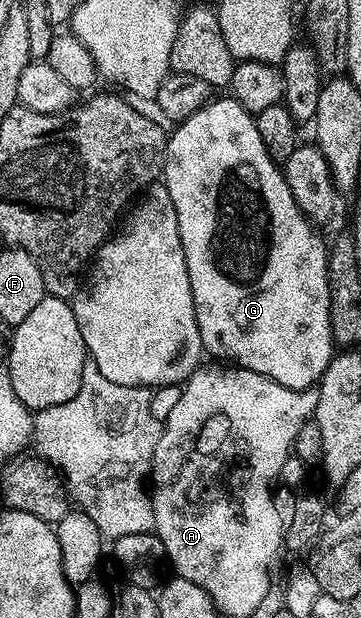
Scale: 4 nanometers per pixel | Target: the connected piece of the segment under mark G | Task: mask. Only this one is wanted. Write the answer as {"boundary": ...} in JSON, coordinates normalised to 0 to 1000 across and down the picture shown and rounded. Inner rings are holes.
{"boundary":[[[645,157],[626,160],[584,159],[582,165],[554,175],[532,189],[501,194],[460,227],[460,269],[454,294],[465,319],[488,338],[488,358],[499,364],[499,390],[510,396],[510,416],[521,429],[521,455],[532,461],[532,487],[543,506],[543,526],[554,532],[560,560],[596,574],[596,583],[670,594],[679,600],[706,600],[798,629],[842,633],[867,628],[909,597],[917,581],[931,573],[931,557],[914,531],[914,476],[909,474],[909,393],[892,388],[878,366],[848,353],[845,345],[820,332],[809,306],[781,285],[781,270],[759,262],[742,248],[731,228],[720,228],[720,209],[709,209],[704,186],[676,176]]]}

